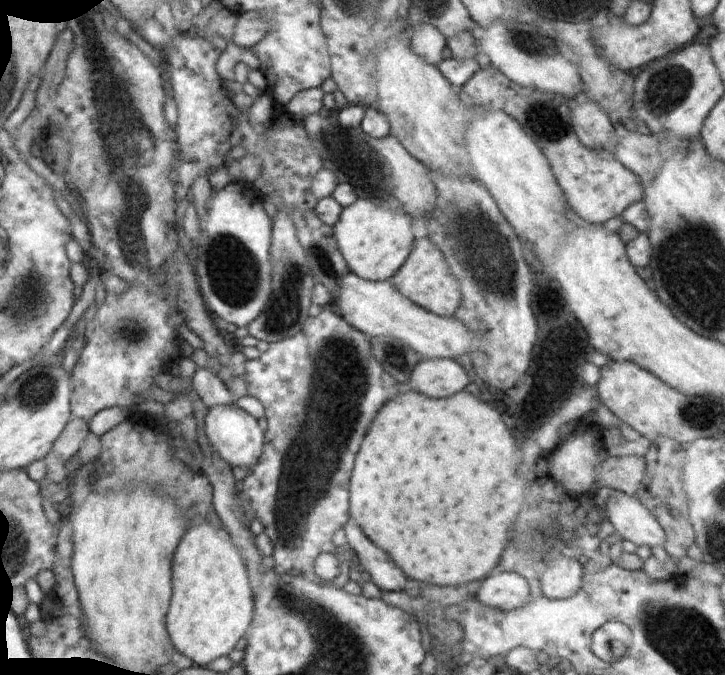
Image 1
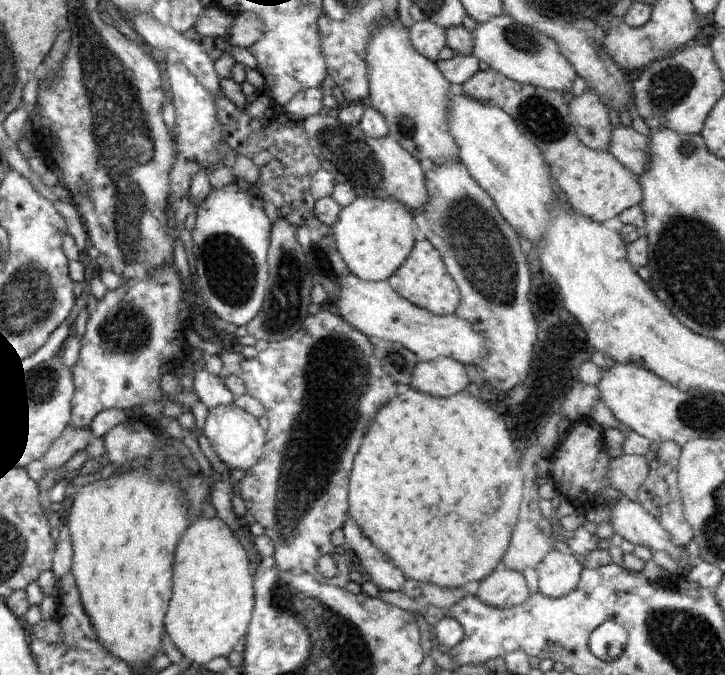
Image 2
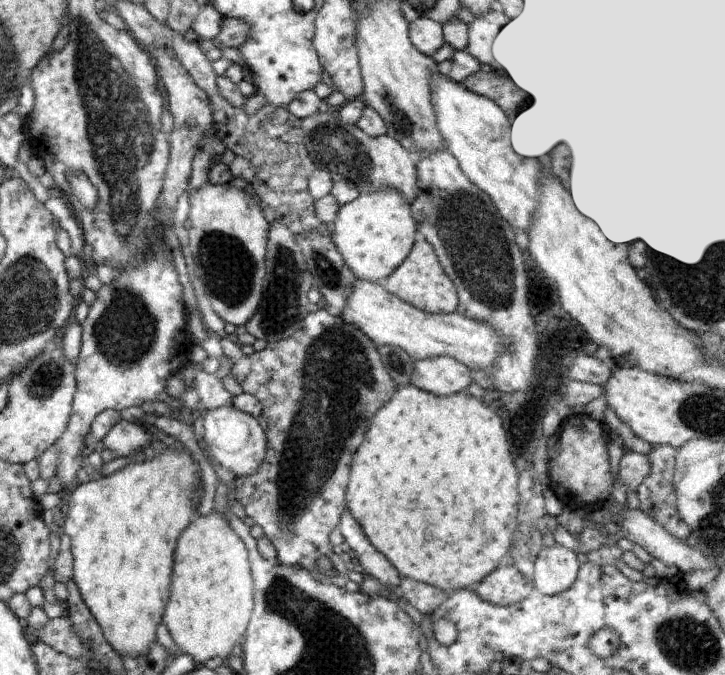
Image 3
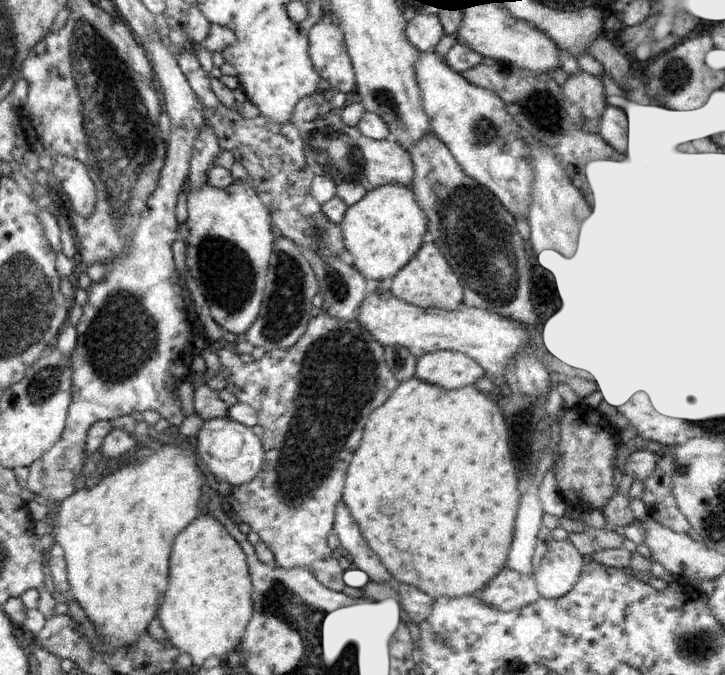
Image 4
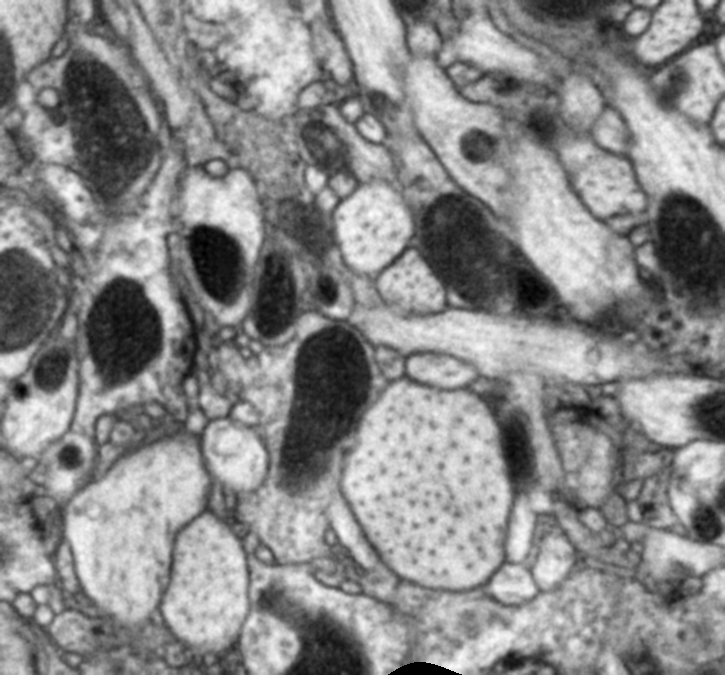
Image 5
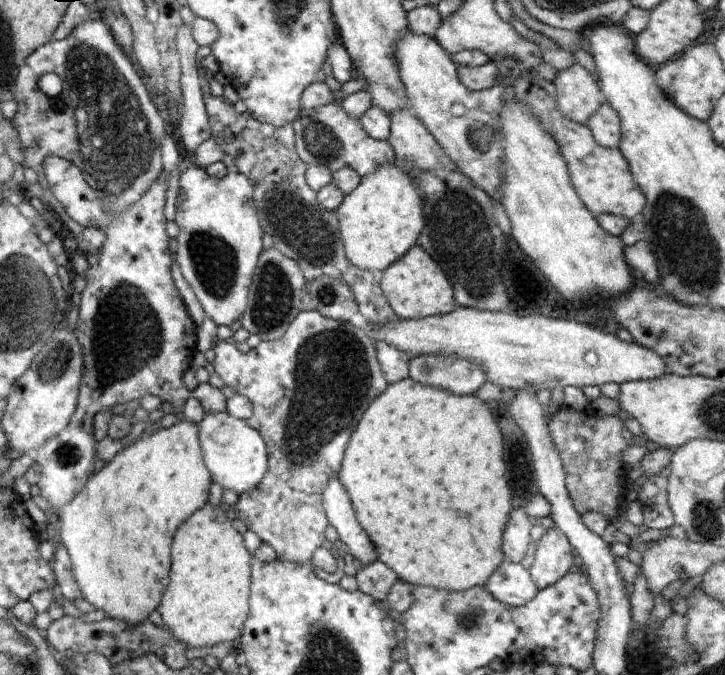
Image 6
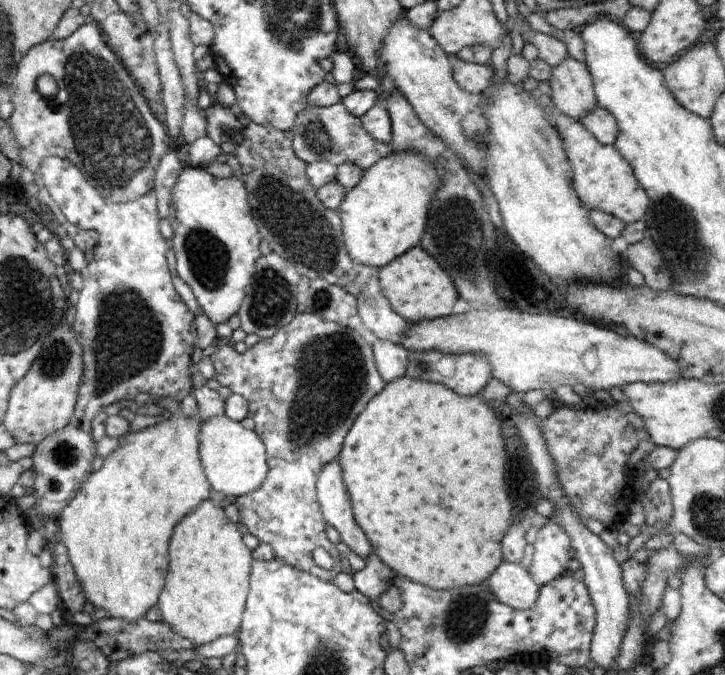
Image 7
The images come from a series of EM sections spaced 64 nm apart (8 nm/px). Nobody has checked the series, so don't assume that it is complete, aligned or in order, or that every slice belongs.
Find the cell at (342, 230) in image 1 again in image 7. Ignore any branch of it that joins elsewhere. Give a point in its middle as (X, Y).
(384, 217)

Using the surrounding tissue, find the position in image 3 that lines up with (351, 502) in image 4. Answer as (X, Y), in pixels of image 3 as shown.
(351, 498)

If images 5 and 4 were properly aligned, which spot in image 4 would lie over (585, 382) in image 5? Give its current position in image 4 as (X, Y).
(586, 379)

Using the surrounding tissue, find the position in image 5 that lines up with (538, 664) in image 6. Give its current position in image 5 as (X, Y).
(540, 664)

